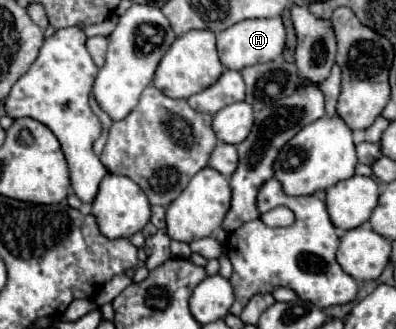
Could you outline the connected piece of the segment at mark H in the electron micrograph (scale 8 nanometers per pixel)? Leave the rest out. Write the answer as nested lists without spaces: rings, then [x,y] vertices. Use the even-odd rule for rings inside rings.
[[[280,17],[248,19],[248,21],[242,21],[242,23],[236,23],[236,25],[232,25],[226,31],[216,35],[218,55],[220,55],[220,61],[226,69],[242,71],[242,67],[276,59],[284,49],[284,37],[286,37],[286,31],[284,31],[284,25],[282,25]]]

